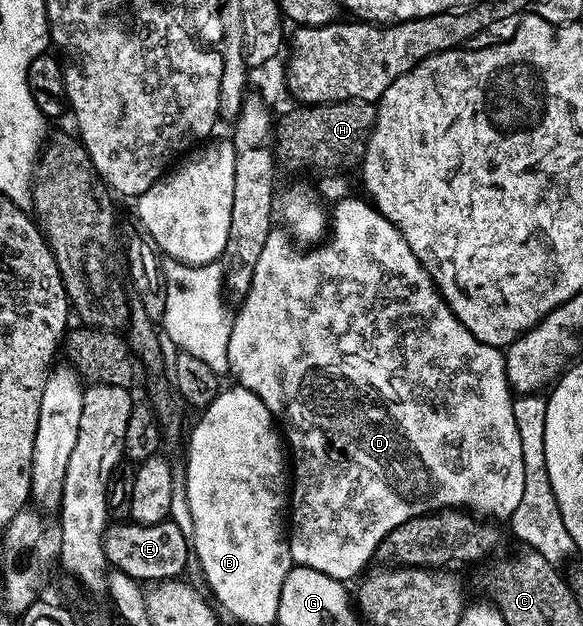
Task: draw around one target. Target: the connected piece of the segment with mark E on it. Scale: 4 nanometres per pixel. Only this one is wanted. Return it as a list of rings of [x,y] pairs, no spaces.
[[[112,521],[104,528],[104,558],[113,568],[124,571],[132,579],[145,581],[163,581],[183,576],[184,566],[190,563],[190,539],[185,528],[177,523],[133,523],[131,521]]]

